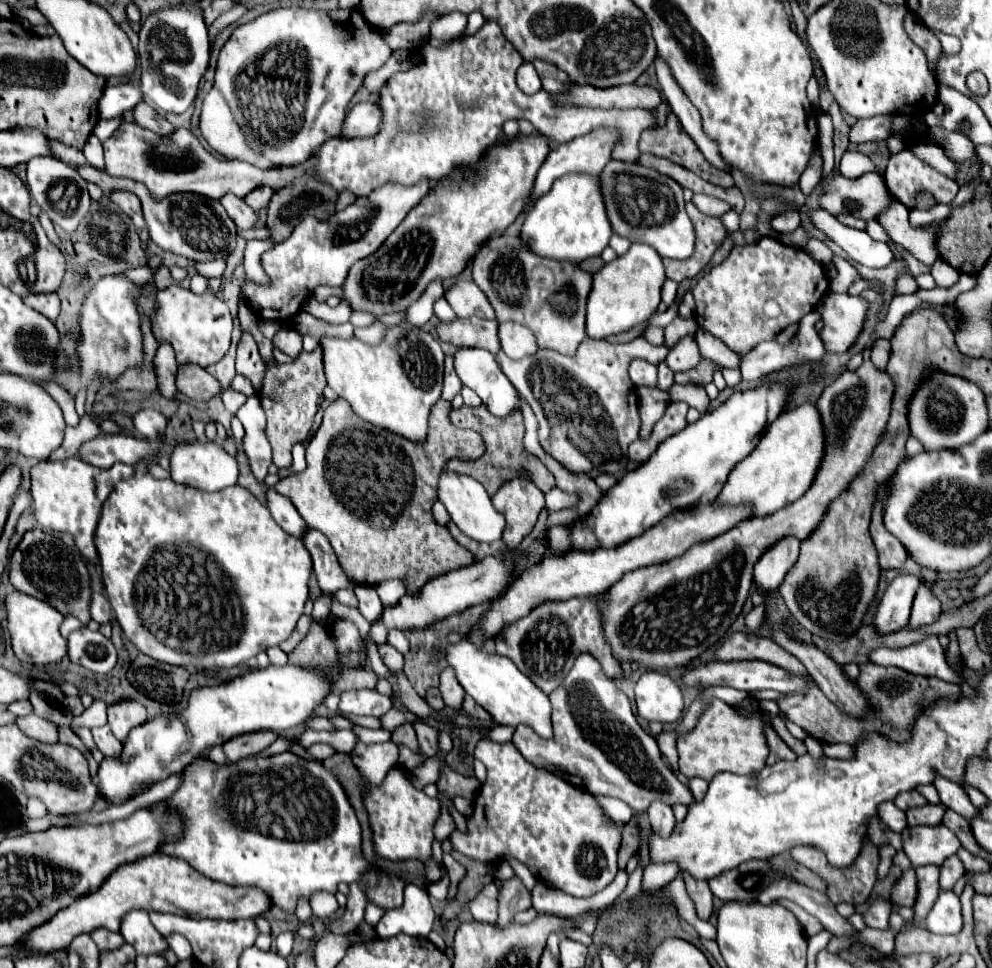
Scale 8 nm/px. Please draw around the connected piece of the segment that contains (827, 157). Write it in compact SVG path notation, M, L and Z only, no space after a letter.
M820 114L818 118L818 138L824 152L824 174L822 174L822 190L820 190L820 206L830 212L832 216L838 214L850 214L862 220L874 220L880 210L884 210L890 202L890 192L884 184L884 178L880 174L864 174L856 180L844 178L840 174L834 174L834 154L832 154L832 120L828 114Z

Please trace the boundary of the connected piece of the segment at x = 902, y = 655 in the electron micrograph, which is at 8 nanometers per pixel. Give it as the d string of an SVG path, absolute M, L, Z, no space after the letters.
M936 634L926 636L918 644L910 644L906 648L876 648L868 656L872 664L880 666L896 666L902 670L908 670L910 674L920 676L936 676L940 680L958 684L960 676L952 672L952 668L944 660L944 648L938 642Z

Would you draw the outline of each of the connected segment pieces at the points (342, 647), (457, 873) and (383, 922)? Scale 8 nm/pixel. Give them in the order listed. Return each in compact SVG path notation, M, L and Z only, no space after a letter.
M332 618L328 620L326 632L330 636L330 640L336 646L336 652L340 656L346 656L350 652L358 652L360 654L360 668L366 670L368 668L368 658L364 658L366 654L366 646L362 642L362 636L358 632L358 626L354 626L354 622L344 620L344 618Z
M450 853L443 855L443 863L447 868L450 877L450 886L447 899L451 901L456 897L459 883L464 878L466 870L452 857Z
M408 884L404 890L402 908L384 912L384 916L376 924L376 932L380 938L392 938L396 934L426 938L432 930L435 917L426 890L418 888L416 884Z

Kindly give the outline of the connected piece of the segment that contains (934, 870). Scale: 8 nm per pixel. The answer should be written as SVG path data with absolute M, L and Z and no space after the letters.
M930 864L930 866L920 866L916 868L916 876L918 876L918 900L914 906L916 918L914 924L920 924L928 910L932 908L932 902L936 902L936 894L940 894L940 886L938 886L938 878L940 878L940 866Z

